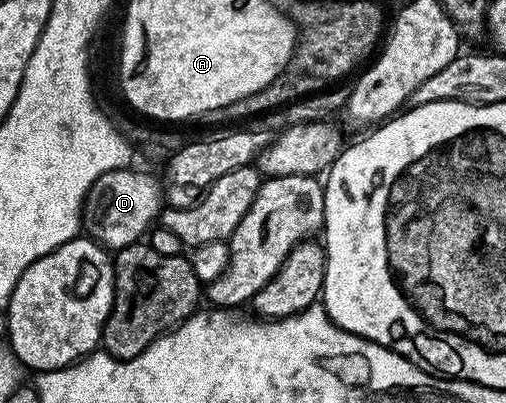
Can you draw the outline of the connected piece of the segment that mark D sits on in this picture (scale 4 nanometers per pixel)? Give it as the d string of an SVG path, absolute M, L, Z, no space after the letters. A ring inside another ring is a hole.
M135 169L105 172L92 184L87 199L83 201L82 229L86 237L111 252L118 252L140 241L152 229L165 206L165 190L160 179L158 182L153 175Z

